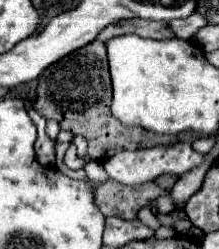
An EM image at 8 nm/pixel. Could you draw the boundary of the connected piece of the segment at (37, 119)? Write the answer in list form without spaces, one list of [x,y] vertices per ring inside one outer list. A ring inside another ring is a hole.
[[[35,109],[29,111],[29,117],[37,125],[37,141],[35,141],[37,161],[41,165],[45,165],[45,167],[53,167],[55,165],[55,149],[53,149],[55,147],[55,141],[45,135],[45,119],[41,115],[37,115]]]

